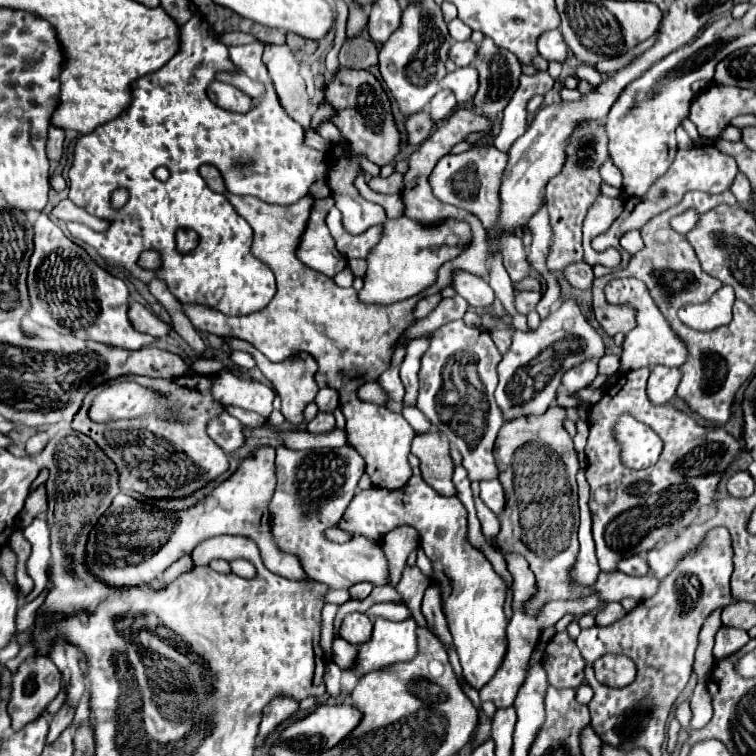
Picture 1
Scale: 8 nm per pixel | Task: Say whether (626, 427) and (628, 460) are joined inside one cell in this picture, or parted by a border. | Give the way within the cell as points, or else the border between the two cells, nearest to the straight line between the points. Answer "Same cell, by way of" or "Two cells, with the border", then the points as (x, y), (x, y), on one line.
Same cell, by way of (626, 438)

